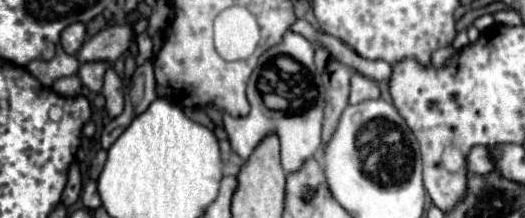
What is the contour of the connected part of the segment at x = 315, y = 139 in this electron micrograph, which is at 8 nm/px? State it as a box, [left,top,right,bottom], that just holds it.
[221,31,325,173]

